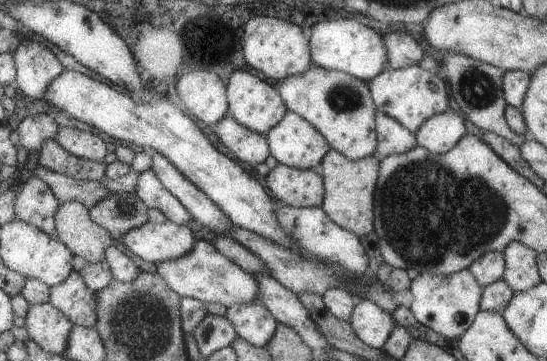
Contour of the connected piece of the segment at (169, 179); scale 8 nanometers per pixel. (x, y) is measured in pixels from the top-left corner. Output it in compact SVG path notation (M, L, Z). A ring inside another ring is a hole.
M156 151L151 152L153 159L153 170L160 178L160 181L188 208L200 225L206 227L213 233L230 235L232 227L235 225L226 213L206 195L197 185L194 185L178 167Z

